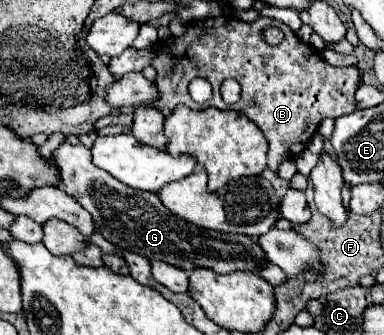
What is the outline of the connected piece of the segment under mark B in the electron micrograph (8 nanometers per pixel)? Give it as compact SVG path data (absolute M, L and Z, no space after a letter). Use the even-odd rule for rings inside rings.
M221 16L221 18L191 22L183 36L169 38L169 44L159 42L157 58L153 60L153 68L157 70L157 88L161 92L161 100L157 102L159 110L165 110L165 108L173 110L177 104L187 104L189 108L195 108L195 110L215 106L219 110L237 110L237 112L245 114L249 120L253 120L261 128L261 132L265 134L267 142L269 142L269 154L267 156L269 156L269 168L271 170L277 170L281 160L297 156L299 152L303 152L305 144L317 132L323 118L339 118L339 116L345 116L345 114L349 114L357 108L357 104L355 104L357 66L339 68L339 66L327 64L321 58L321 54L313 46L301 42L289 26L285 26L283 22L277 22L277 20L263 18L263 16L257 18L255 22L243 22L235 16ZM267 26L277 26L277 28L283 30L285 38L281 40L279 46L271 46L271 44L265 42L263 30ZM195 76L209 80L211 86L213 86L213 96L205 104L197 104L189 96L187 86ZM225 78L235 78L241 84L241 98L235 104L225 104L221 94L219 94L219 86Z

